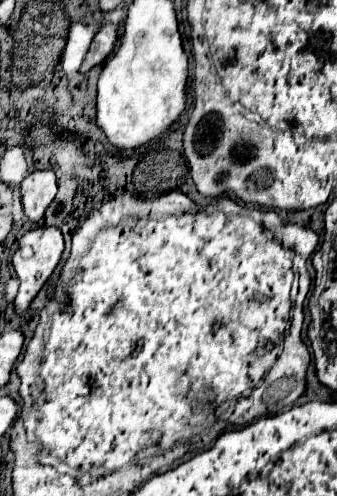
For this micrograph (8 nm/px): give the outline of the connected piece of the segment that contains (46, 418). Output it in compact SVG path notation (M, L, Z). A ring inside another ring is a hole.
M127 192L127 194L123 194L123 196L117 196L117 198L111 198L105 206L101 206L99 210L93 210L93 212L99 212L99 230L95 228L95 234L75 234L73 236L73 250L71 250L71 256L69 256L69 260L67 260L67 264L63 266L63 270L61 270L61 278L59 278L59 282L55 284L54 294L51 300L56 300L59 302L65 301L65 306L56 306L56 311L51 311L51 308L44 308L40 311L40 319L39 326L37 326L37 330L35 330L35 338L29 342L29 346L27 346L27 354L21 358L21 362L17 364L17 374L21 376L21 385L19 387L19 394L22 397L22 413L24 415L28 415L36 406L36 402L33 397L33 392L35 388L36 380L39 378L39 370L41 370L41 380L43 380L43 386L45 386L45 392L47 392L47 400L45 400L45 404L41 406L41 412L43 412L43 418L41 418L41 424L37 426L37 430L35 430L35 434L37 434L37 438L39 438L39 444L45 448L45 450L49 450L49 454L53 454L53 456L59 456L59 458L63 458L67 464L71 464L71 466L77 466L79 470L83 470L83 472L91 472L91 476L93 476L93 480L97 480L97 478L101 478L101 476L105 476L105 474L109 474L109 472L113 472L113 470L119 470L119 468L123 468L123 466L127 466L127 464L131 464L131 462L141 462L141 458L143 456L149 456L149 454L161 454L161 452L165 452L165 450L169 450L171 446L175 446L177 442L183 442L183 440L187 440L187 442L197 442L199 440L199 434L205 434L205 432L209 432L209 428L215 424L215 420L217 418L223 418L227 424L233 424L231 422L231 416L233 416L233 406L235 406L235 402L237 402L237 398L241 398L241 396L245 396L247 392L251 392L261 380L263 380L263 372L267 372L269 370L269 366L273 364L273 360L279 356L279 350L281 350L281 342L283 342L283 338L285 338L285 334L287 334L287 330L289 330L289 324L291 324L291 328L287 338L285 338L285 344L283 344L283 352L281 352L281 356L275 360L275 364L273 364L273 368L275 368L275 378L271 378L271 380L265 380L265 384L261 386L261 388L257 388L255 390L255 394L247 400L241 400L239 404L237 404L237 410L235 410L235 414L237 414L237 418L241 420L241 414L261 414L261 416L269 416L269 414L277 414L277 412L281 412L281 410L285 410L285 408L289 408L301 394L303 394L303 390L305 390L305 370L307 370L307 366L309 366L309 352L307 352L307 348L305 348L305 344L301 342L301 331L304 322L304 312L303 312L303 302L310 290L311 286L311 277L306 268L307 260L312 256L317 248L317 234L315 232L311 232L309 228L305 228L305 226L297 226L297 224L289 224L289 228L283 228L283 238L289 238L289 240L293 240L295 242L295 258L293 258L293 250L289 248L289 244L281 244L281 240L277 240L277 226L273 226L269 220L267 220L267 216L263 214L263 220L255 220L255 216L253 214L249 214L249 210L245 210L245 214L243 214L243 210L241 210L241 214L239 212L229 212L229 204L233 206L235 202L233 200L229 200L229 198L223 198L223 200L219 200L217 204L213 204L213 206L207 206L207 208L203 208L203 206L199 206L199 204L195 204L191 198L183 198L185 194L181 194L181 192L169 192L169 194L165 194L165 198L163 196L159 196L159 198L155 198L155 200L137 200L137 196L131 196L133 192ZM249 228L253 228L253 230L259 230L257 234L249 234ZM291 284L293 284L293 306L291 306L291 298L289 298L289 292L291 292Z

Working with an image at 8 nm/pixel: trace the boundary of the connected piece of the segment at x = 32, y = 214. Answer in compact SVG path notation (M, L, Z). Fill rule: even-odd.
M35 170L21 182L23 208L25 216L33 222L41 222L45 218L45 210L53 202L57 194L57 180L53 170Z

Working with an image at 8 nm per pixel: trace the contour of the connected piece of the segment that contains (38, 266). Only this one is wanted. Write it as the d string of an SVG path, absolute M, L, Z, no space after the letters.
M53 226L51 228L35 228L21 238L19 250L13 254L13 268L19 278L19 294L15 298L17 314L23 314L25 310L29 310L31 302L35 300L39 290L45 286L45 282L51 278L53 270L61 262L61 256L63 256L63 236L61 236L59 228L53 228Z

